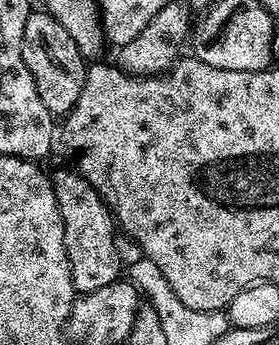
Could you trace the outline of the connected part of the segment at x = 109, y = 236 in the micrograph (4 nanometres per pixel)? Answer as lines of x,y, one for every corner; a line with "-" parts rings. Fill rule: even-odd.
73,167
56,169
50,176
50,184
56,194
60,218
64,222
64,246
75,293
100,290
100,286
108,286
113,280
119,279
124,272
124,260
122,264
118,257
114,213
100,198
97,190

